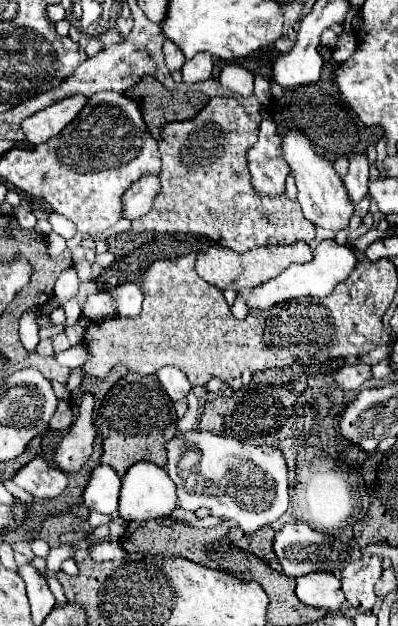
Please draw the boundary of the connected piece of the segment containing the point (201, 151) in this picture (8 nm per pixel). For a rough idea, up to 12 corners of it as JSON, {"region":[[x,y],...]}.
{"region":[[211,97],[161,129],[161,193],[143,231],[249,251],[311,241],[297,201],[257,197],[259,125]]}

